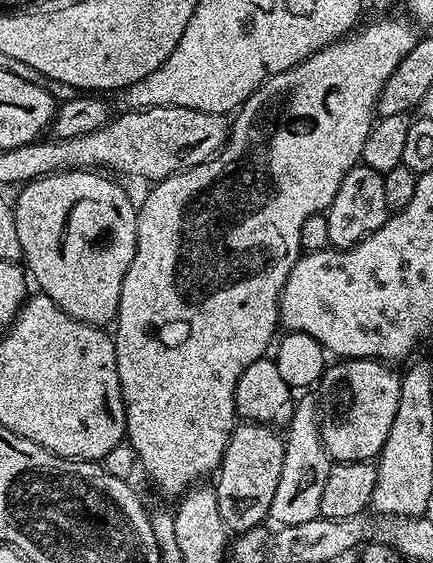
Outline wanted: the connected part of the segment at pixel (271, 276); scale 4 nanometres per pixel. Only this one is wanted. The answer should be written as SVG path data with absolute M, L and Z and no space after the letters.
M405 17L402 18L378 18L367 26L359 25L337 42L330 43L323 50L317 50L311 58L306 58L284 72L273 74L255 94L251 94L242 103L236 114L238 119L233 119L226 145L214 157L196 168L181 170L179 174L153 183L149 187L146 199L137 207L136 256L132 256L128 276L124 276L124 288L120 288L120 304L117 319L112 326L112 337L116 352L116 372L122 389L122 403L126 405L126 438L138 458L141 469L146 469L147 476L166 494L185 494L189 487L206 480L209 474L211 477L222 463L230 434L236 425L236 384L244 368L263 358L271 349L275 341L274 329L279 329L280 326L278 297L282 295L284 284L303 253L300 228L304 225L304 220L308 220L308 216L330 209L336 196L336 188L340 188L340 182L344 180L346 173L359 165L364 140L368 140L368 132L376 121L376 107L384 84L388 76L392 76L396 64L400 64L400 60L404 60L404 56L412 52L416 30Z

